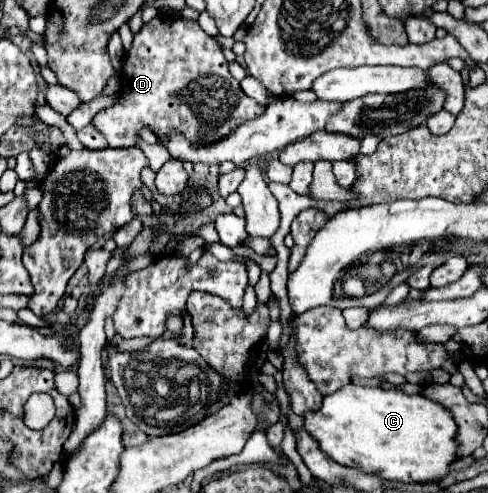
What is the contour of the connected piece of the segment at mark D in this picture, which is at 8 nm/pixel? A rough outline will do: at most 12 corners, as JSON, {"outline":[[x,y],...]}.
{"outline":[[198,21],[134,35],[122,93],[92,125],[220,139],[264,105]]}

